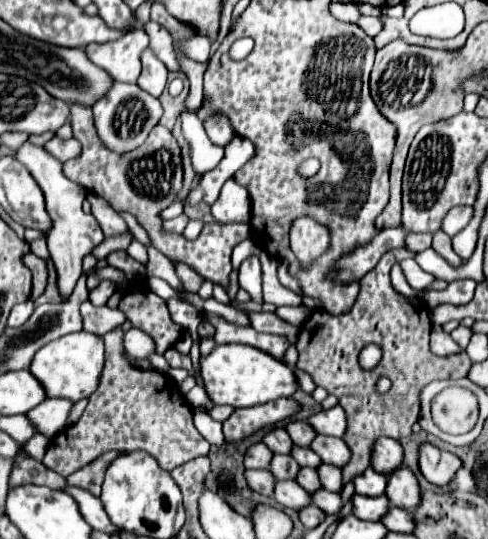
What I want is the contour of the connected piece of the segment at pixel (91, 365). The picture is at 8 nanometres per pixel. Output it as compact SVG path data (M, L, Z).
M78 331L64 335L48 347L42 347L30 365L30 373L46 387L48 397L66 397L72 401L80 401L90 397L98 389L98 377L104 367L104 343L98 335Z

